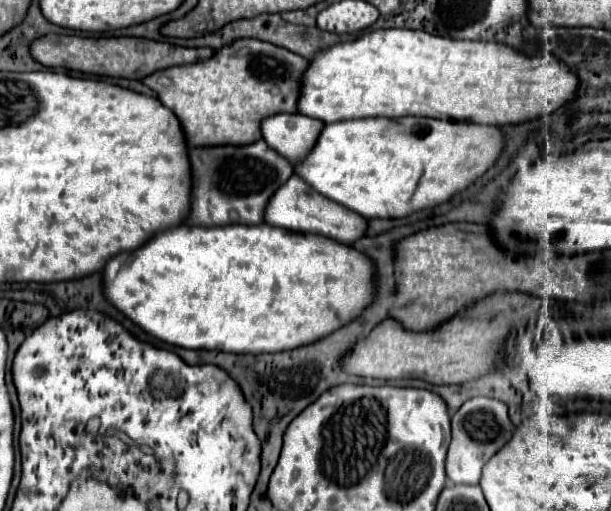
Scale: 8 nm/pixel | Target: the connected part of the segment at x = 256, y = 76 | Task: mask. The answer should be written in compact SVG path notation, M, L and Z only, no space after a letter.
M237 39L227 47L215 49L213 55L205 61L197 61L191 65L177 65L163 71L155 71L143 79L143 83L153 89L159 101L175 113L181 121L185 143L189 147L203 147L203 145L243 145L261 139L259 121L267 115L275 113L295 113L297 103L297 89L299 77L307 67L307 59L291 53L283 47L259 41L259 39Z

